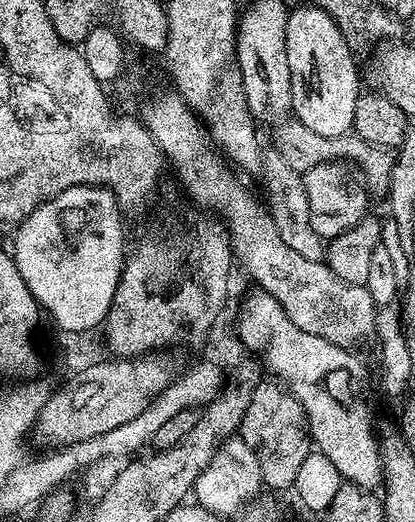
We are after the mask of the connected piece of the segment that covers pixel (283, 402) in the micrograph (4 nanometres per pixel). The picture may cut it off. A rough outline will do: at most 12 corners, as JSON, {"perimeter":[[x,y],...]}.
{"perimeter":[[270,377],[237,434],[262,482],[293,488],[312,453],[306,411]]}

